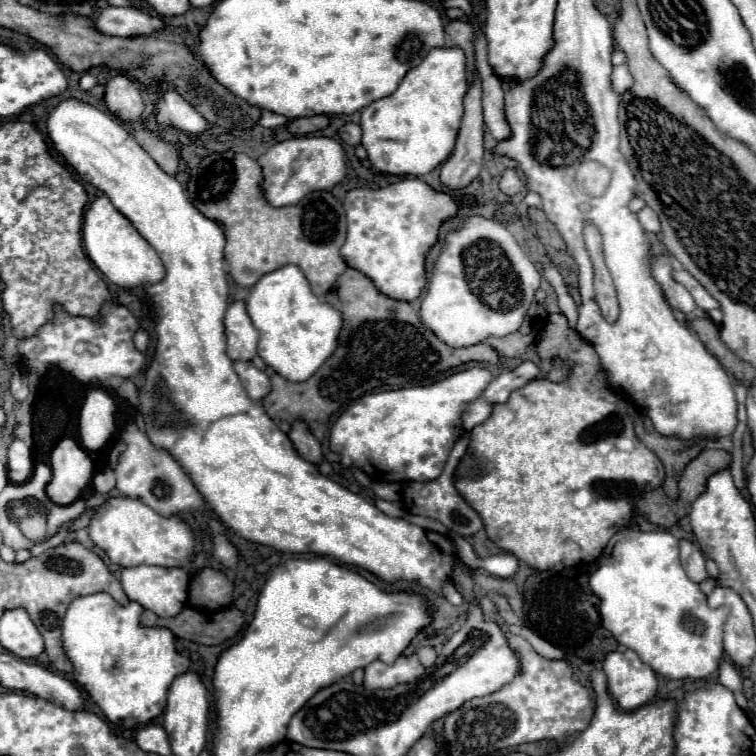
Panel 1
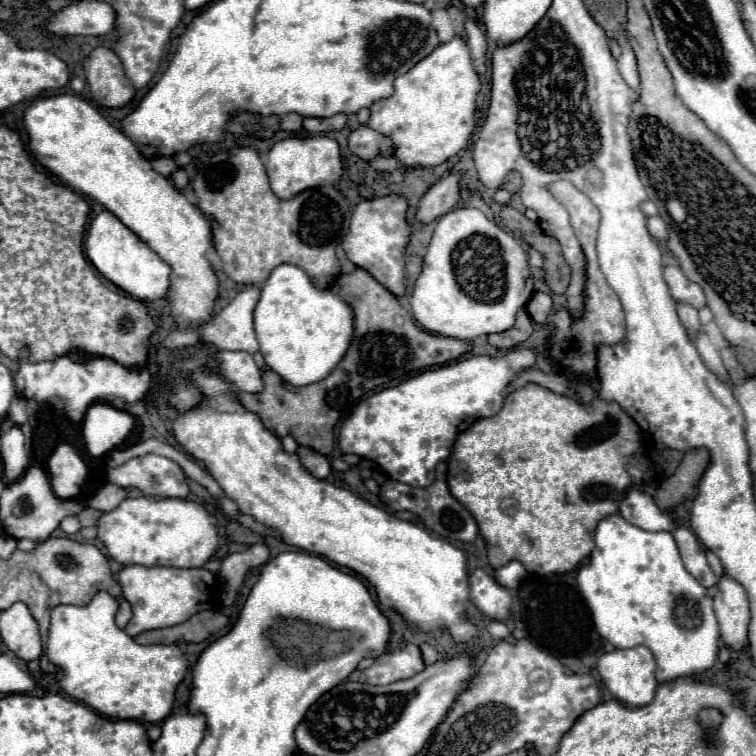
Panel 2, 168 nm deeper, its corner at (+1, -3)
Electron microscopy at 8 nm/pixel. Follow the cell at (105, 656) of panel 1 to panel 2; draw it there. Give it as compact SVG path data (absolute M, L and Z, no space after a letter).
M96 592L86 606L56 606L50 614L46 656L58 668L54 678L72 698L116 720L162 722L174 704L176 686L186 676L186 656L176 644L140 646L116 626L118 598Z

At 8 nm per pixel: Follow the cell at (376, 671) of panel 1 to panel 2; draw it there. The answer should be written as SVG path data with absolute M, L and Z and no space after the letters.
M406 644L402 650L380 654L374 664L360 672L364 684L392 684L422 672L424 660L416 644Z

